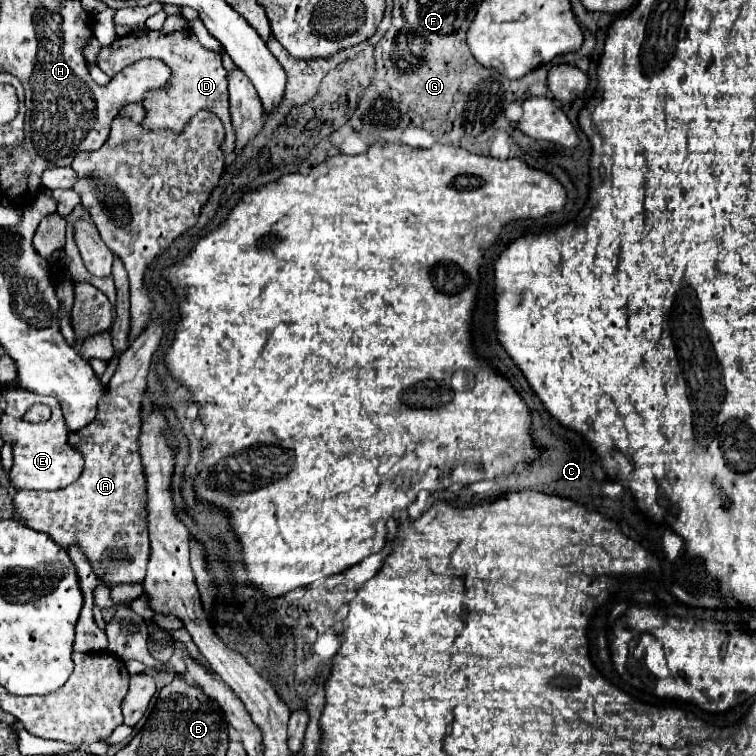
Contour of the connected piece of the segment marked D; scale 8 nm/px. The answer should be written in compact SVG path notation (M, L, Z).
M191 29L173 31L167 35L161 31L133 31L125 37L117 37L111 47L103 47L97 61L101 71L113 77L127 65L145 57L157 57L173 69L173 79L167 91L153 91L145 95L145 129L169 129L173 133L181 133L181 129L185 129L185 123L189 123L195 113L205 109L221 119L227 133L221 151L225 155L231 155L235 145L235 133L229 123L227 71L221 65L221 55L205 49Z

